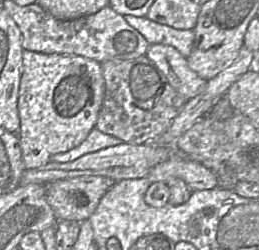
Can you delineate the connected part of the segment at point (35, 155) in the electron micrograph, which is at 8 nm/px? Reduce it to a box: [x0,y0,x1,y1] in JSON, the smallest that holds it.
[17,50,104,169]

